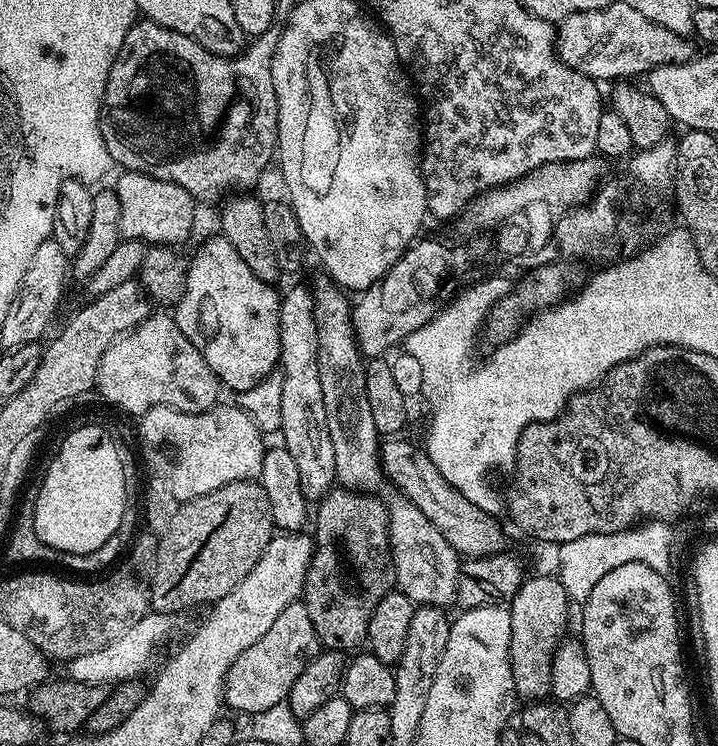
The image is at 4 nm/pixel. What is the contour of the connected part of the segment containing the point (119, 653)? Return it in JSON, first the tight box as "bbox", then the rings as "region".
{"bbox":[67,611,172,686],"region":[[[148,611],[142,622],[138,622],[138,626],[126,630],[113,644],[102,646],[102,650],[94,650],[94,654],[82,654],[78,658],[67,661],[67,679],[81,680],[87,684],[115,686],[121,680],[143,677],[142,674],[151,666],[156,651],[167,642],[168,635],[172,632],[172,624],[168,620],[171,620],[169,613]]]}

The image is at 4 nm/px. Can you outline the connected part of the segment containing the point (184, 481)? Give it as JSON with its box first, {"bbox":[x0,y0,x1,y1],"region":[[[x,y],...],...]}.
{"bbox":[139,406,266,501],"region":[[[158,406],[139,417],[140,436],[169,442],[174,453],[172,490],[182,501],[210,494],[230,482],[256,480],[266,451],[265,437],[258,426],[238,406],[209,408],[207,412],[179,412]]]}

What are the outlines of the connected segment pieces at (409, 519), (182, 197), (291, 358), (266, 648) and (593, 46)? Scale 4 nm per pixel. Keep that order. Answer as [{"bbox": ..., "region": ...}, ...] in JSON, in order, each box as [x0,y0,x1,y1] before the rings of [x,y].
[{"bbox":[388,498,462,609],"region":[[[396,498],[388,504],[388,545],[392,551],[395,587],[417,606],[447,609],[456,598],[456,587],[462,567],[459,552],[438,534],[434,522],[411,502]]]},{"bbox":[114,172,197,246],"region":[[[141,172],[119,173],[114,191],[120,203],[120,235],[129,240],[142,240],[148,246],[180,246],[192,232],[197,201],[174,182],[154,178]]]},{"bbox":[279,284,337,502],"region":[[[296,284],[287,293],[286,291],[280,297],[280,363],[279,371],[284,374],[284,397],[282,398],[282,426],[279,435],[284,436],[282,446],[290,450],[290,455],[294,457],[294,463],[298,465],[298,474],[302,474],[302,490],[304,497],[310,502],[319,501],[328,495],[337,483],[336,467],[334,466],[334,442],[330,442],[330,426],[326,422],[326,402],[322,402],[322,382],[318,382],[318,326],[316,325],[316,297],[311,287],[303,288],[302,285]]]},{"bbox":[224,600,321,714],"region":[[[300,600],[290,602],[282,614],[278,614],[274,626],[250,646],[230,666],[224,679],[224,704],[236,712],[255,714],[269,710],[270,706],[287,701],[290,686],[298,679],[298,674],[306,670],[306,666],[321,651],[320,639],[316,636],[314,622],[310,622],[310,614],[306,614],[306,606]]]},{"bbox":[556,2,694,82],"region":[[[610,2],[605,8],[570,14],[565,20],[559,21],[556,50],[560,53],[560,59],[566,62],[566,66],[586,74],[591,80],[605,82],[604,80],[615,81],[617,78],[636,78],[632,76],[646,71],[648,64],[683,64],[685,60],[693,59],[694,51],[692,52],[691,46],[684,40],[687,39],[683,35],[666,30],[645,15],[638,14],[634,6],[626,6],[623,2]]]}]

